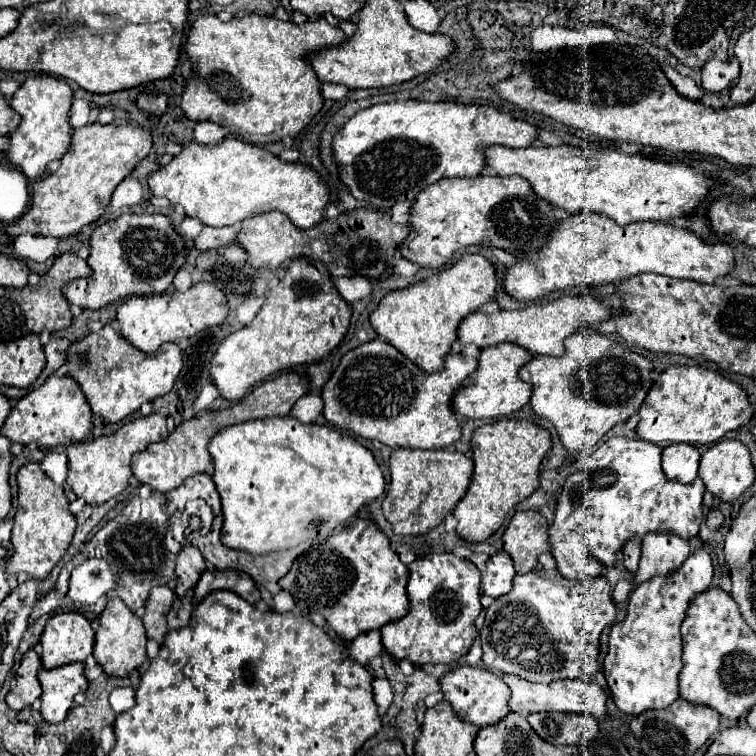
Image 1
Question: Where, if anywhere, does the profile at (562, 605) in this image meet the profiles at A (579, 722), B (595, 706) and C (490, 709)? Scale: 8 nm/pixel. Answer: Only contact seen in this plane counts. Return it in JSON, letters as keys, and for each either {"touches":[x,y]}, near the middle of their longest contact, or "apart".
{"A":"apart","B":{"touches":[543,682]},"C":{"touches":[489,669]}}

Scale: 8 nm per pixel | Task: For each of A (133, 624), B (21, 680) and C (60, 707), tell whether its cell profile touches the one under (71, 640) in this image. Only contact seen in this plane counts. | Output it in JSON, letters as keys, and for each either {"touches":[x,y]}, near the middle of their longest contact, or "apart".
{"A":{"touches":[93,643]},"B":{"touches":[40,659]},"C":{"touches":[63,666]}}

